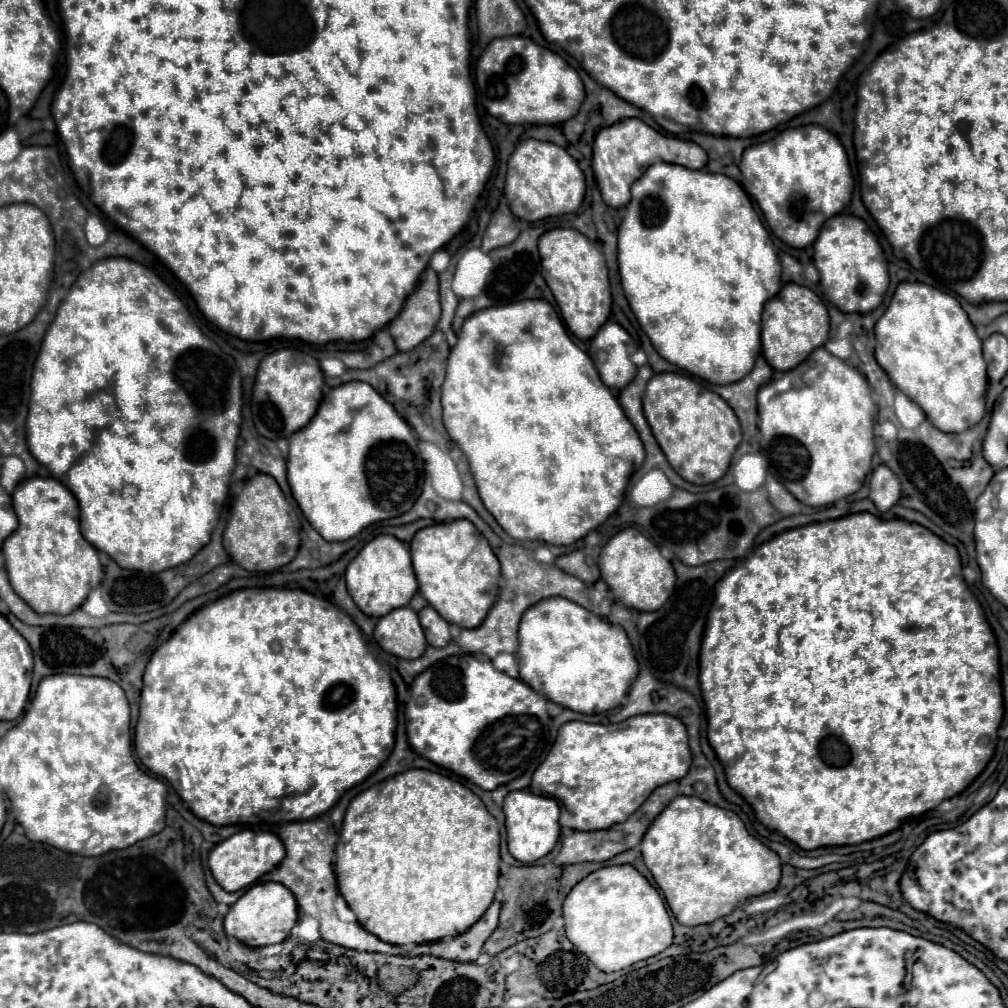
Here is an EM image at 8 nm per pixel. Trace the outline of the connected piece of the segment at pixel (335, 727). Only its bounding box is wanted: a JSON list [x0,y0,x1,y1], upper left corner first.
[134,587,396,825]

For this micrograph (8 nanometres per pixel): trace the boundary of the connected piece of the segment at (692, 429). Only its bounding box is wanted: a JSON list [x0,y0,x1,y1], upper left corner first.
[642,373,742,485]

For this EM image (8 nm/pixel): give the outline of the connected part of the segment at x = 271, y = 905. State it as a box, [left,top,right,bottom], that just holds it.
[224,881,298,947]

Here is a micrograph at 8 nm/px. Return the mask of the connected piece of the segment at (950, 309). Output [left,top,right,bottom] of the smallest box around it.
[874,281,988,433]

